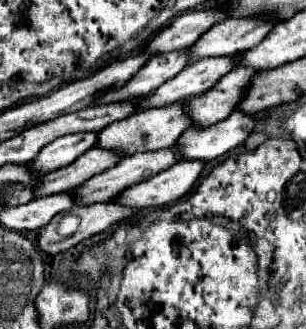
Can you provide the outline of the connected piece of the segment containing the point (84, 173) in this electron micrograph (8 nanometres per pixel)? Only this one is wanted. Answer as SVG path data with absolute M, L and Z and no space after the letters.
M92 147L88 153L78 157L72 165L60 167L52 173L46 173L40 183L40 191L36 191L36 197L48 195L48 193L62 193L64 189L76 189L84 185L88 179L92 179L98 173L104 173L106 169L112 169L124 159L124 153L116 153L112 149Z

